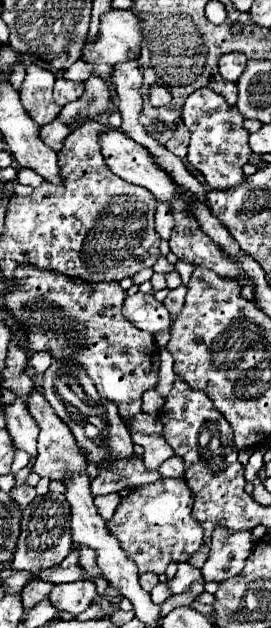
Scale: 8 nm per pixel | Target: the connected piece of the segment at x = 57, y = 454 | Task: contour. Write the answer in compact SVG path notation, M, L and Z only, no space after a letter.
M32 392L30 400L26 400L26 408L30 412L30 416L34 416L34 422L40 428L38 434L38 456L34 462L34 472L50 478L50 480L64 480L68 472L84 472L86 470L86 460L70 432L70 428L56 416L56 412L50 408L50 404L46 402L42 392Z

